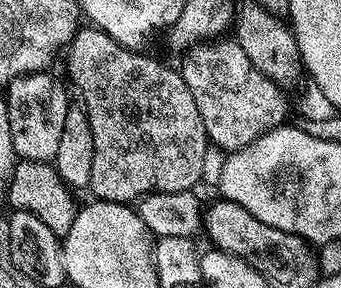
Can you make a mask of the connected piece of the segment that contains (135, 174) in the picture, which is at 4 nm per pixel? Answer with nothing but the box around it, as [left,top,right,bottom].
[65,27,209,204]

